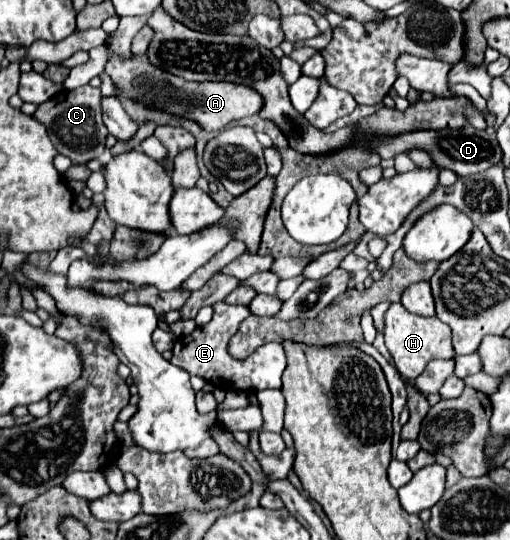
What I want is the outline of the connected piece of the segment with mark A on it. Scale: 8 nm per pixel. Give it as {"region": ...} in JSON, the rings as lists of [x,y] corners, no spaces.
{"region":[[[111,55],[105,67],[105,73],[113,79],[117,97],[125,97],[149,109],[159,109],[169,115],[185,117],[199,123],[205,131],[221,131],[227,123],[249,117],[259,113],[263,107],[263,97],[251,89],[237,83],[223,83],[223,81],[205,81],[205,83],[191,83],[163,71],[161,67],[151,67],[147,55],[131,55],[131,59],[121,59],[119,55]]]}

